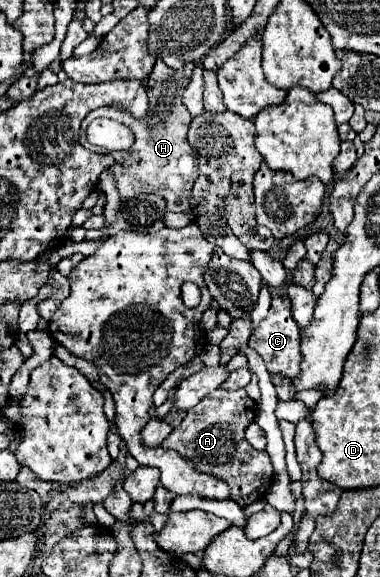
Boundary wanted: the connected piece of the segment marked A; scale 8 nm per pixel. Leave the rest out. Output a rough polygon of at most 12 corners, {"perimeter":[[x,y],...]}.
{"perimeter":[[215,390],[161,444],[231,488],[239,506],[273,484],[249,446],[257,404]]}

